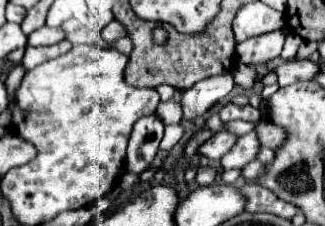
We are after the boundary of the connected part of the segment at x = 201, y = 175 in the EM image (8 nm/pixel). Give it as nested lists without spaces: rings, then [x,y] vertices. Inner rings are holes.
[[[199,167],[197,169],[197,183],[199,185],[211,185],[217,181],[217,177],[219,177],[217,167]]]

